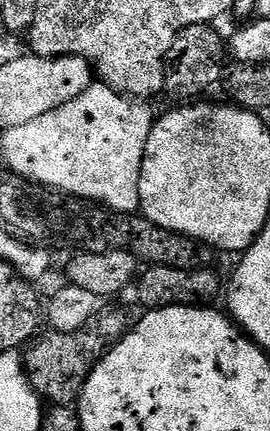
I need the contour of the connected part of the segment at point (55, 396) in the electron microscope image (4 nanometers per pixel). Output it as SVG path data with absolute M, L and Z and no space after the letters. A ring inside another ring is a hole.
M118 306L110 307L96 313L92 319L85 321L85 325L81 325L81 329L73 333L43 333L26 348L27 355L25 351L22 361L27 371L27 382L44 400L52 399L50 402L55 405L74 404L83 391L85 381L91 376L91 370L112 347L123 340L129 330L129 322Z

